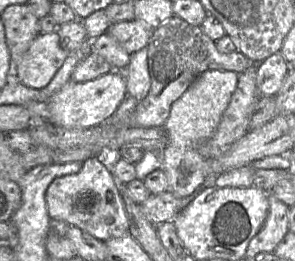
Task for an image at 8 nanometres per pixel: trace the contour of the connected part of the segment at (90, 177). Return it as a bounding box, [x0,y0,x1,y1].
[45,156,129,242]

